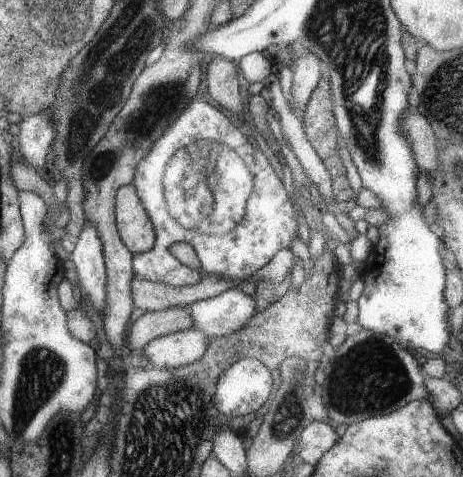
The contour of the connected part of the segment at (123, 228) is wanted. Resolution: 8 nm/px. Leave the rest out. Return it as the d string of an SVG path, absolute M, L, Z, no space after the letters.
M134 184L119 191L118 223L122 237L135 255L150 251L157 242L154 224Z

